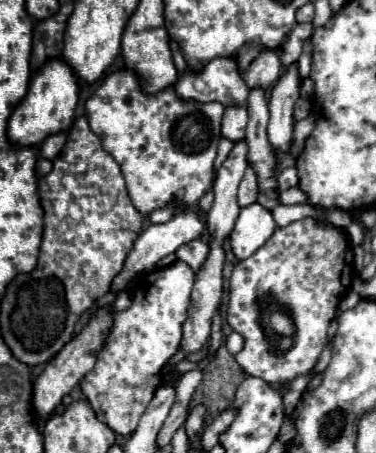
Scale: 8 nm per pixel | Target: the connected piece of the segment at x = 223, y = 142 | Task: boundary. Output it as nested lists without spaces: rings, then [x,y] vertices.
[[[222,137],[220,139],[220,147],[218,147],[218,157],[216,157],[216,165],[214,165],[214,169],[218,169],[220,165],[222,165],[222,161],[226,159],[226,155],[230,153],[230,149],[232,149],[234,143],[230,141],[230,139],[226,139],[226,137]]]

